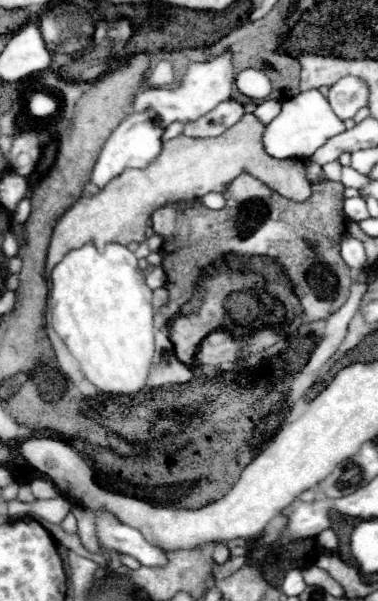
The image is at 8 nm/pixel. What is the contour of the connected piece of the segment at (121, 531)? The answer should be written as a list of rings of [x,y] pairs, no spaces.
[[[96,511],[96,533],[98,533],[98,541],[104,547],[116,549],[124,555],[132,555],[144,567],[166,567],[168,565],[166,551],[150,545],[142,537],[140,531],[116,521],[106,511]]]

